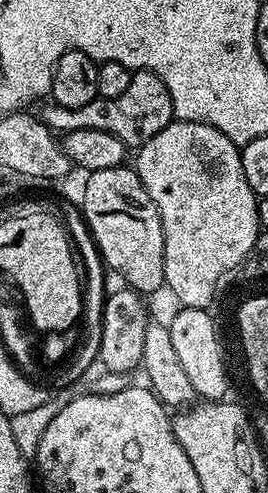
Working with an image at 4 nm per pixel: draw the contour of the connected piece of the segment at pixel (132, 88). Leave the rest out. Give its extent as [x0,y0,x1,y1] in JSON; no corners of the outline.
[41,70,175,146]

